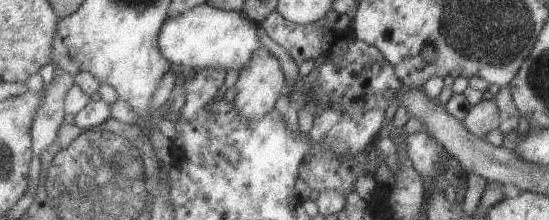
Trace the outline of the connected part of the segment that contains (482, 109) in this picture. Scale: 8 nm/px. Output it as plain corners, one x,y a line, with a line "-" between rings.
495,97
470,106
462,123
472,135
483,140
487,139
487,135
492,130
499,130
501,115

